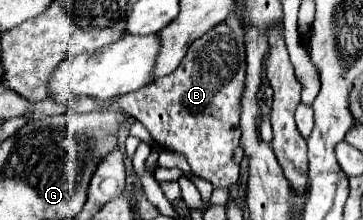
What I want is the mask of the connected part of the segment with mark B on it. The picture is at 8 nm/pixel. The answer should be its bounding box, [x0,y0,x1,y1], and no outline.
[117,23,245,187]

